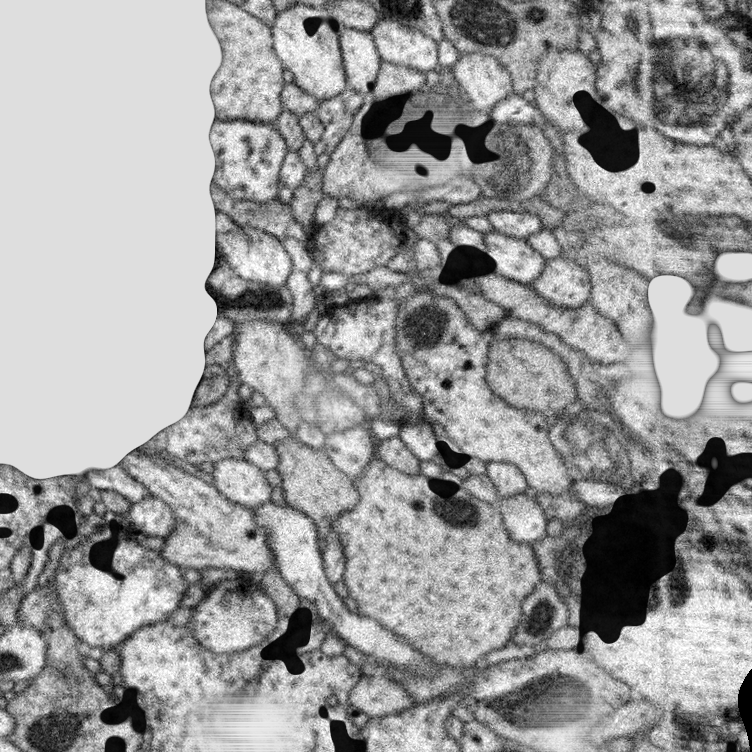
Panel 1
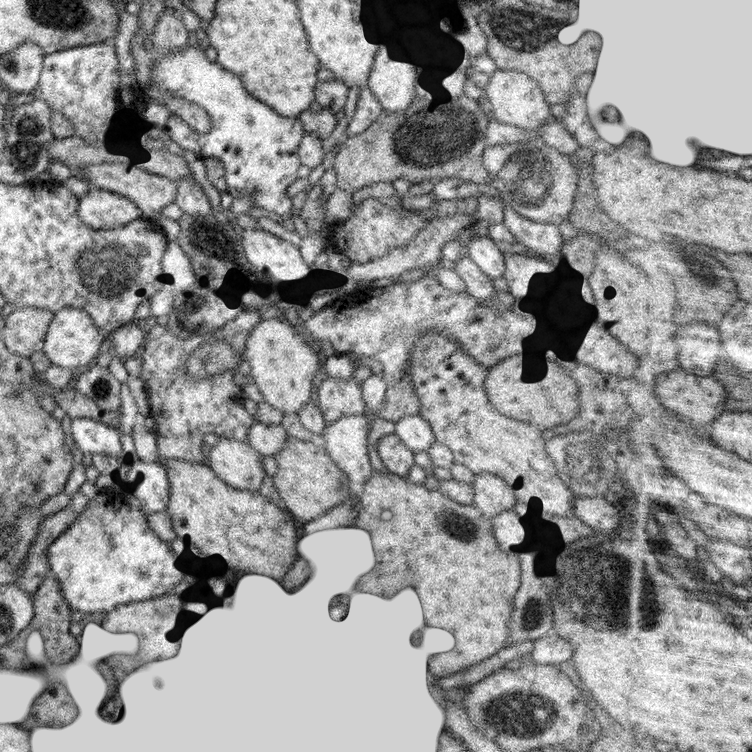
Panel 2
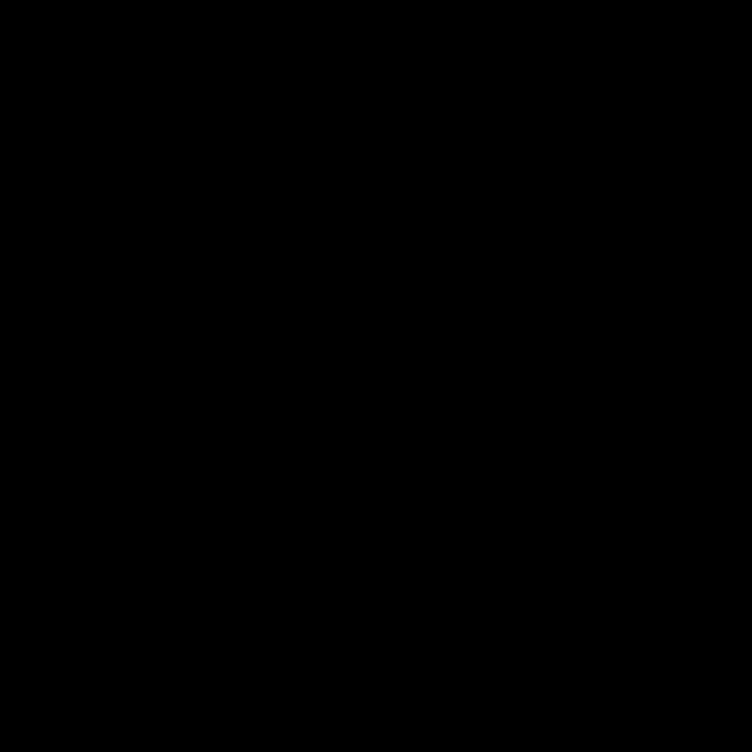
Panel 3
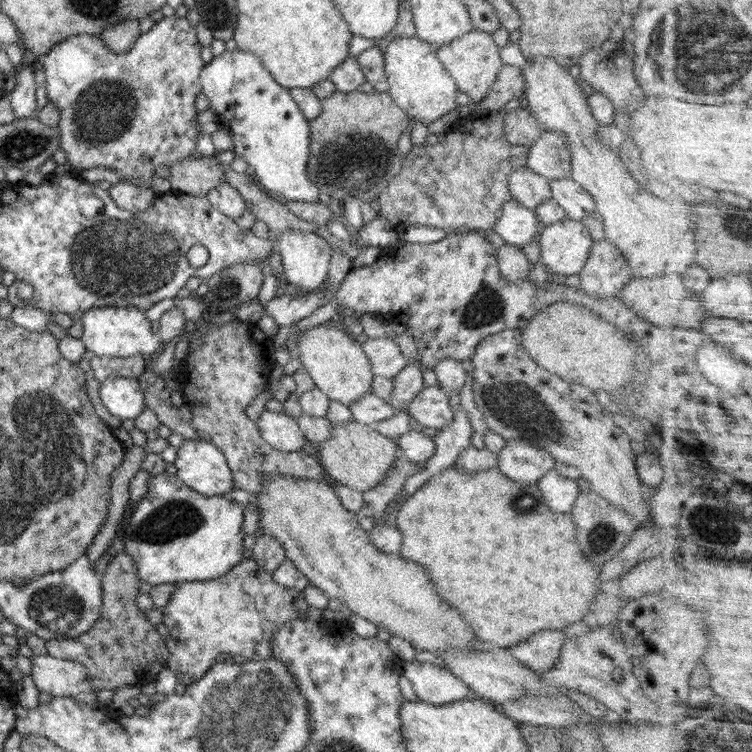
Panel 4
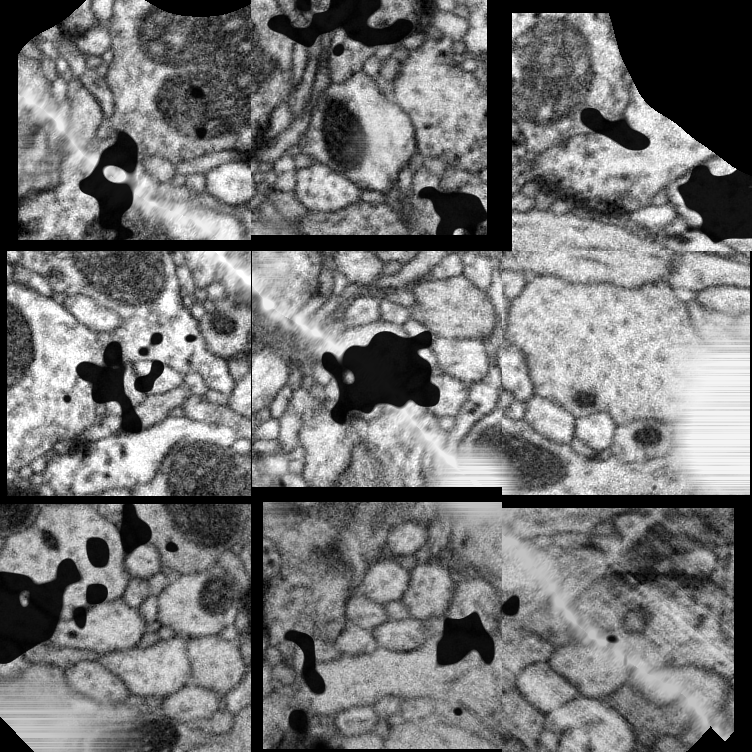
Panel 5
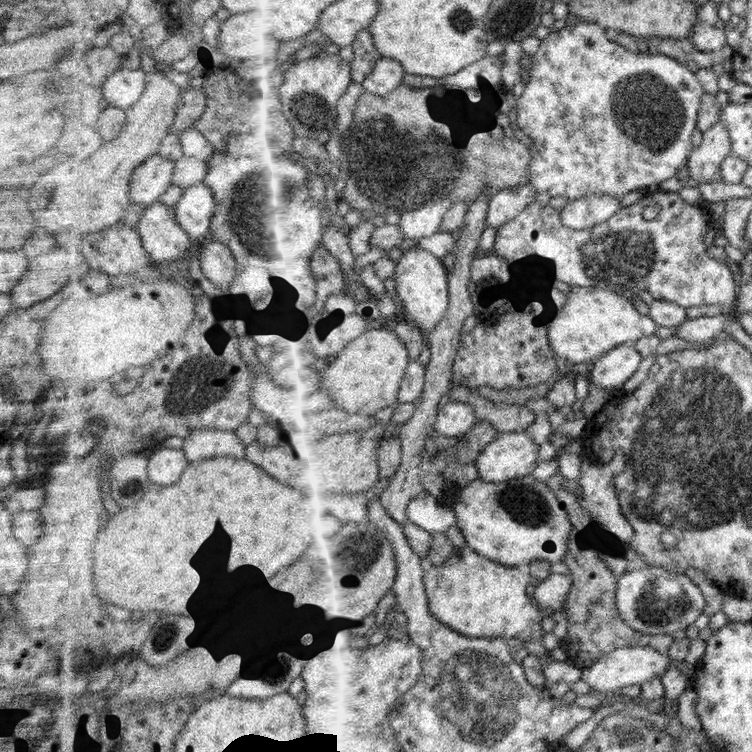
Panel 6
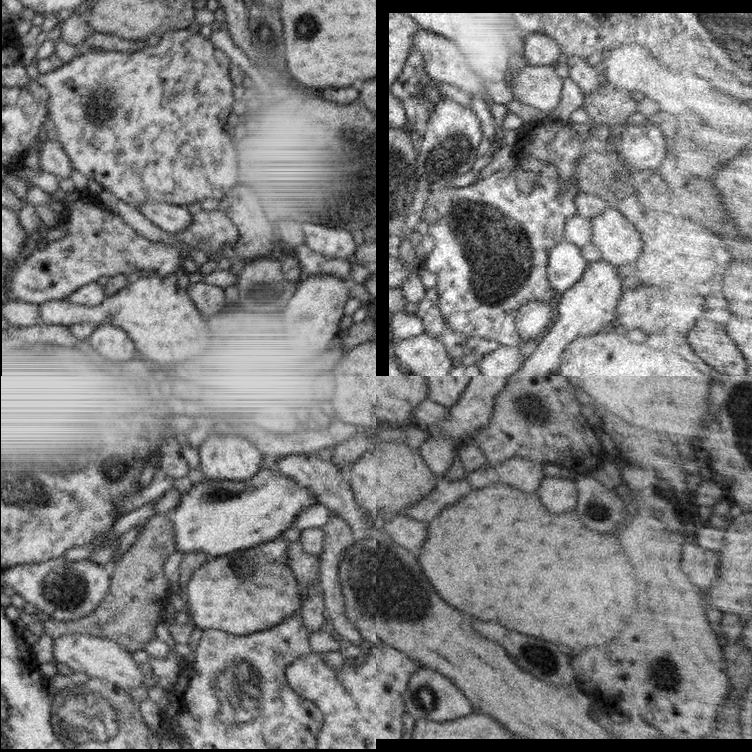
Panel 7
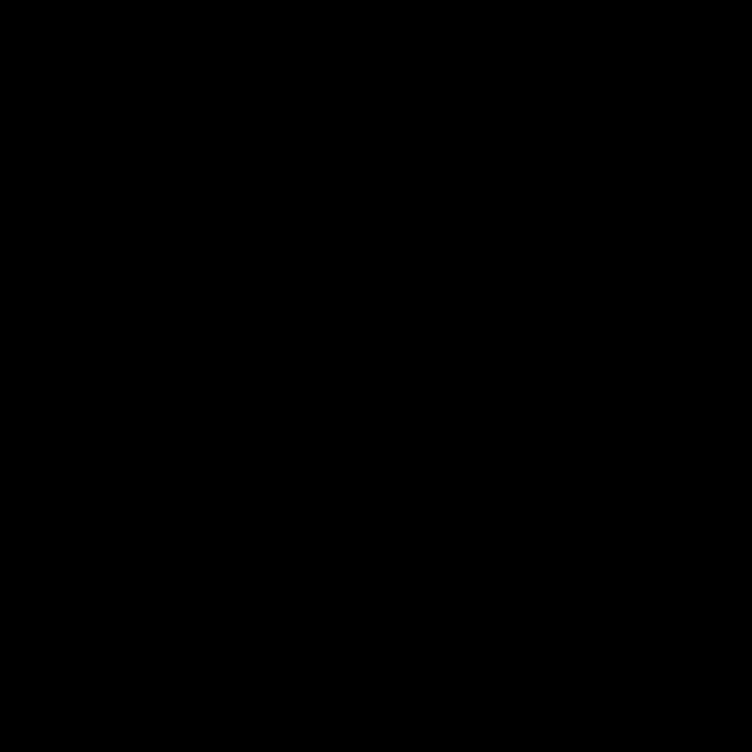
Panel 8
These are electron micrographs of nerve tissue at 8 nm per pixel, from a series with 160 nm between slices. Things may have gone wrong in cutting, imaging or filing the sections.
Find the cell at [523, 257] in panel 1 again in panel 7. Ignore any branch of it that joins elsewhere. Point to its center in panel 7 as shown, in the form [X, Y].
[586, 308]

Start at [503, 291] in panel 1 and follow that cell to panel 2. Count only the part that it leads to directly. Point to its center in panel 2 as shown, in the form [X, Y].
[592, 345]

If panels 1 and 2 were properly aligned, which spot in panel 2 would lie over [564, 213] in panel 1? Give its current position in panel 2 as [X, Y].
[573, 227]

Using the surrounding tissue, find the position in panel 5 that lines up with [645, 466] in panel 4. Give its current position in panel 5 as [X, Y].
[615, 520]

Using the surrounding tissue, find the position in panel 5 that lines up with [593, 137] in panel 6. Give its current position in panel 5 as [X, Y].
[54, 364]

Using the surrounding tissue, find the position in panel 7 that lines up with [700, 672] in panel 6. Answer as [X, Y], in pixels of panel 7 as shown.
[7, 654]

